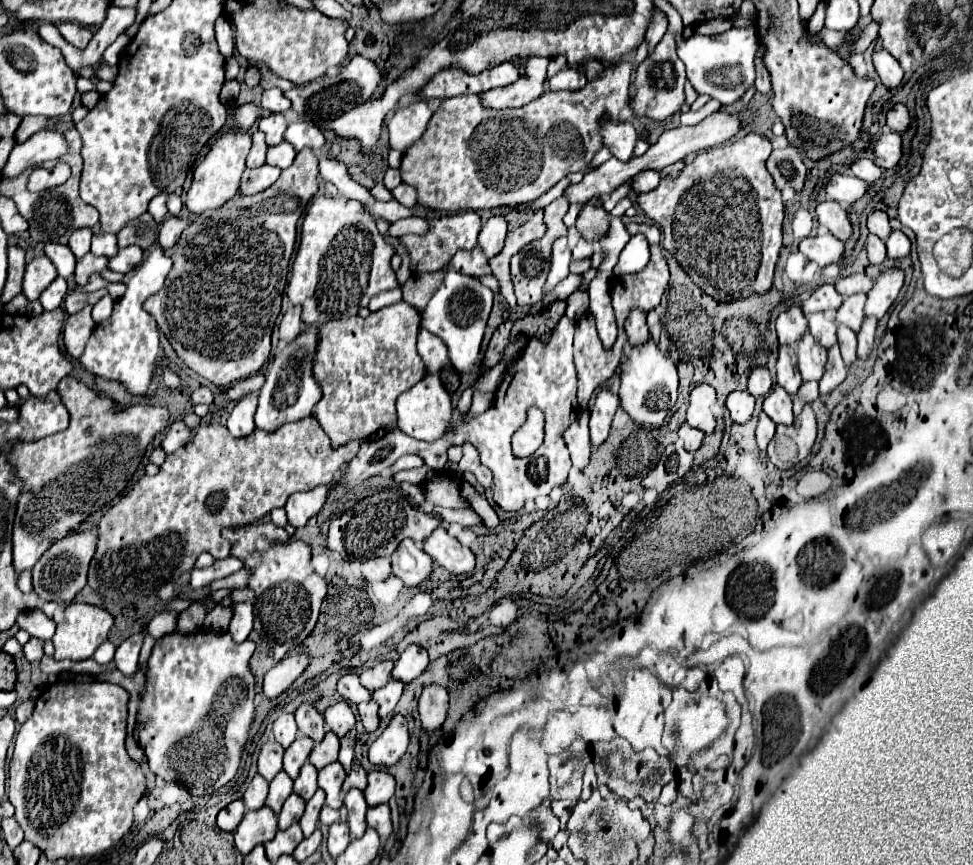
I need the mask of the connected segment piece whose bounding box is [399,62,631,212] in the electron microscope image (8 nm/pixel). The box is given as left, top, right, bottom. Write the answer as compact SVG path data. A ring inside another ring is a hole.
M621 62L615 66L607 66L605 72L597 80L589 82L583 90L567 94L545 92L539 100L521 108L483 110L479 100L475 100L475 94L447 98L429 120L427 132L423 134L421 142L411 146L403 154L403 162L399 168L403 182L419 190L419 204L445 212L483 210L533 202L553 188L555 179L561 179L574 170L581 174L593 170L589 168L589 164L593 156L603 148L603 118L619 122L621 110L629 104L629 84L631 64Z

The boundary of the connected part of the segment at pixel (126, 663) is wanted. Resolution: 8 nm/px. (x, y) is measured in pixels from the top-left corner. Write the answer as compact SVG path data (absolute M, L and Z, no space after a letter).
M133 634L131 638L127 638L115 652L115 662L117 668L125 674L125 676L135 676L137 668L139 668L139 650L143 646L145 634Z

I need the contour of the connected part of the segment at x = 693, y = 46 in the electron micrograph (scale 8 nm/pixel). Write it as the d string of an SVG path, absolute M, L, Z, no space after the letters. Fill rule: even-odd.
M731 28L717 36L677 38L677 56L685 62L687 78L699 94L707 94L721 104L733 104L751 86L755 86L755 54L759 50L759 36L755 28Z

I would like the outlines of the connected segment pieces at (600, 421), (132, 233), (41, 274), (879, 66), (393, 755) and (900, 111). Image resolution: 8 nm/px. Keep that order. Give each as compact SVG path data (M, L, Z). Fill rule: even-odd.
M601 390L597 394L597 398L591 406L591 420L589 420L593 446L601 446L605 442L605 438L609 436L609 426L611 426L611 420L615 416L617 408L619 408L619 398L613 392Z
M143 214L143 218L131 222L131 226L125 226L117 234L119 248L125 248L129 244L137 244L143 250L147 250L157 240L157 230L159 230L159 224L151 218L151 214Z
M47 256L35 258L33 262L27 264L25 268L25 278L23 278L23 294L35 302L43 294L43 290L57 278L57 270L53 262Z
M879 50L873 54L873 66L875 66L883 86L887 86L889 90L895 90L897 86L901 86L903 68L891 54L887 54L887 50Z
M395 716L385 732L371 744L369 748L369 762L379 768L389 768L397 764L409 746L409 732L403 724L403 716Z
M895 104L895 108L887 112L887 126L893 132L903 134L909 130L909 124L911 124L911 116L909 116L909 110L905 108L905 104Z

